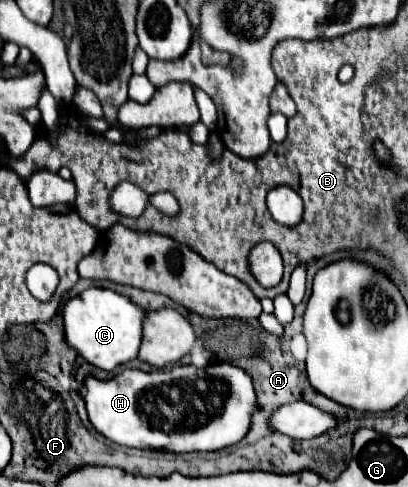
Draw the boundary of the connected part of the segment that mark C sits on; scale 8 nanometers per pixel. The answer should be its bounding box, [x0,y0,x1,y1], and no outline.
[62,289,146,371]

